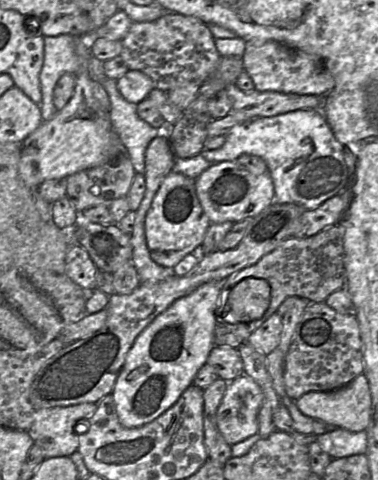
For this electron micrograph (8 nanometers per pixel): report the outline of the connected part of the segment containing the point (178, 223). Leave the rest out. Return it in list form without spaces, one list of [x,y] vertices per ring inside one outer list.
[[[173,170],[156,192],[145,218],[145,237],[151,259],[165,268],[173,268],[199,247],[211,225],[195,189],[195,179]]]

